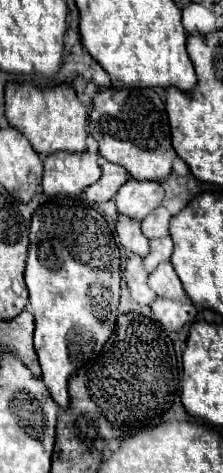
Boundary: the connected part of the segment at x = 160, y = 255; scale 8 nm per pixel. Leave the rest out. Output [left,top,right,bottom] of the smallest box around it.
[143,236,173,272]

